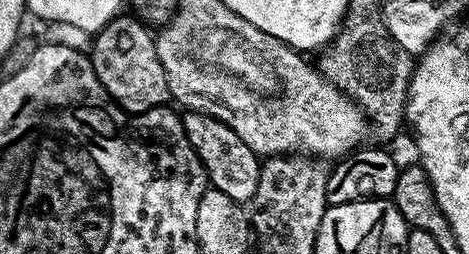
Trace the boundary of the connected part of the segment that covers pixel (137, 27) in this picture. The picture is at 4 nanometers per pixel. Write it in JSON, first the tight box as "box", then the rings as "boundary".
{"box":[91,16,171,114],"boundary":[[[136,16],[112,18],[91,42],[93,71],[109,97],[129,114],[164,107],[171,95],[163,64],[159,60],[154,31]]]}

